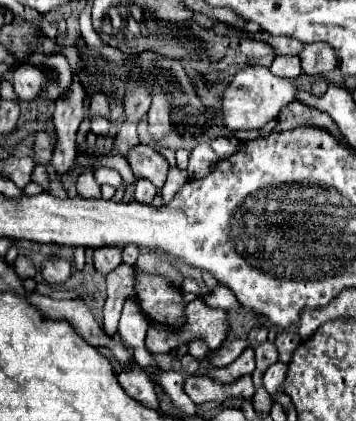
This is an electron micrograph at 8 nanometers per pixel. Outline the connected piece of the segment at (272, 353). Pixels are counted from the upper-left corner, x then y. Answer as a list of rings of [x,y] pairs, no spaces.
[[[265,341],[263,345],[259,345],[257,351],[255,351],[255,355],[257,355],[257,371],[253,373],[253,383],[261,381],[261,375],[265,373],[265,369],[267,369],[269,365],[273,365],[273,363],[279,361],[277,347],[275,347],[273,343],[269,343],[269,341]]]

